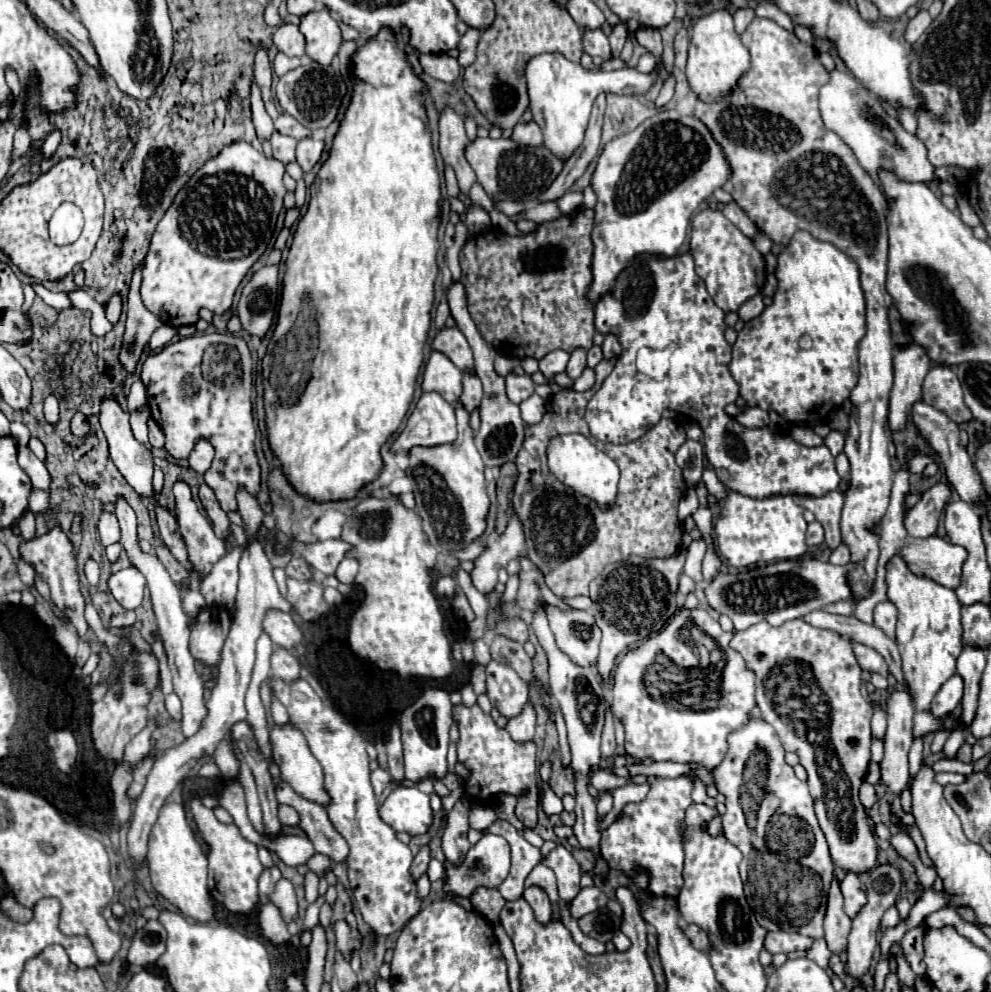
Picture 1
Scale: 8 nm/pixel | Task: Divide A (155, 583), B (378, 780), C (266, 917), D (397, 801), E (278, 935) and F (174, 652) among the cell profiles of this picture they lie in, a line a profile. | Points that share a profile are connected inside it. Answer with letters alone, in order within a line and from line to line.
A F
B
C E
D

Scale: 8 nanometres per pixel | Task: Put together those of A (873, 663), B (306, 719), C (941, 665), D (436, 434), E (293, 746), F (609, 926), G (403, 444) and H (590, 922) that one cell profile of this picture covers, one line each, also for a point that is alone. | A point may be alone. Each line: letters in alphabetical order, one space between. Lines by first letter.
A
B
C
D G
E
F H

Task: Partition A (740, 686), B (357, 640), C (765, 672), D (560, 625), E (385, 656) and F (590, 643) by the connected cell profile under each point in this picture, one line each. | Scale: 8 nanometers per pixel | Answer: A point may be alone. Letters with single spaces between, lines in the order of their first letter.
A
B E
C
D F

